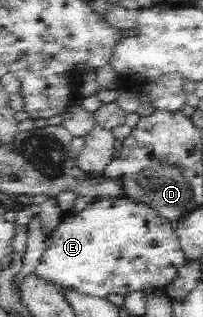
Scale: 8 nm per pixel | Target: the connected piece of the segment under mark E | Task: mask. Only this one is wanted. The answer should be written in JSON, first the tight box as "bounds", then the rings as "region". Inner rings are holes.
{"bounds":[34,196,186,299],"region":[[[106,196],[105,198],[98,198],[98,200],[95,200],[80,212],[68,212],[65,214],[63,223],[49,236],[49,247],[47,247],[47,251],[45,251],[45,254],[41,257],[40,265],[35,269],[34,275],[40,279],[40,281],[47,282],[48,285],[53,285],[58,292],[62,294],[64,294],[65,291],[77,291],[77,293],[81,293],[82,295],[106,299],[111,294],[125,296],[129,291],[143,292],[150,288],[165,289],[165,287],[177,277],[179,269],[186,261],[176,230],[169,223],[166,223],[165,220],[161,220],[161,217],[157,217],[157,210],[143,203],[134,202],[129,198],[111,198],[110,196]]]}

